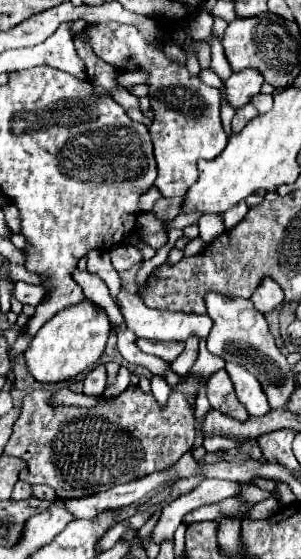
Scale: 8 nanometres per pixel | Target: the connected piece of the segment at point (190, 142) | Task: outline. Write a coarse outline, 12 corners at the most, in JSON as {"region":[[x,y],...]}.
{"region":[[134,25],[84,27],[118,71],[146,71],[164,197],[186,195],[198,161],[228,137],[220,91],[158,53]]}

